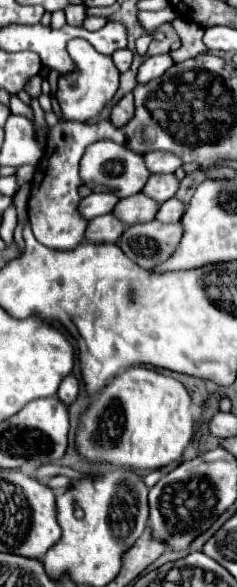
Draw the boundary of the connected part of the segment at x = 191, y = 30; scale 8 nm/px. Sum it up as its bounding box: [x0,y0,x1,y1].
[171,19,209,63]

